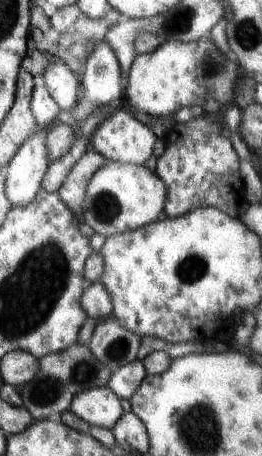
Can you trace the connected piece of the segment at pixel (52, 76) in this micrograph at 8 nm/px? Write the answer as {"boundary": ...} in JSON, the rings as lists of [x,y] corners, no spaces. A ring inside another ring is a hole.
{"boundary":[[[62,60],[48,64],[42,80],[59,109],[65,111],[72,110],[79,101],[79,81],[79,73]]]}

